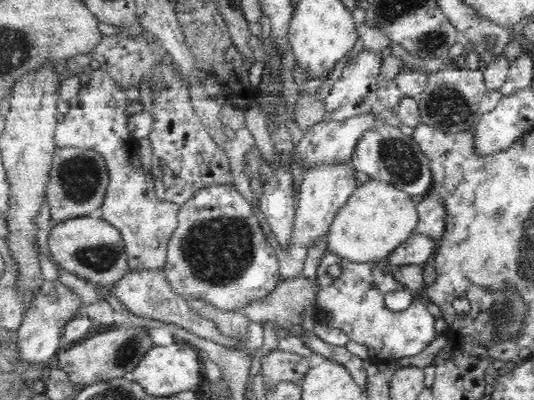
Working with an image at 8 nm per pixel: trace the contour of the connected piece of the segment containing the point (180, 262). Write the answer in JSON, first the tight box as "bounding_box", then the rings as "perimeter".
{"bounding_box":[162,184,284,311],"perimeter":[[[209,184],[198,190],[192,199],[181,206],[178,220],[178,228],[174,230],[168,244],[168,262],[162,269],[166,279],[184,299],[196,297],[225,311],[242,311],[254,300],[272,294],[278,284],[284,281],[278,255],[269,236],[262,230],[252,203],[232,184]]]}

